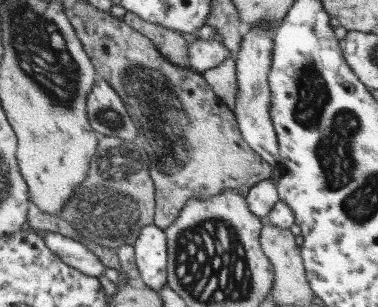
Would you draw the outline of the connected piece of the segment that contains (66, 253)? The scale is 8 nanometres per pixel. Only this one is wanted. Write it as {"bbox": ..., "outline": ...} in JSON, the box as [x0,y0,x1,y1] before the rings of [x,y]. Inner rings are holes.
{"bbox":[45,232,106,277],"outline":[[[47,232],[45,235],[49,248],[57,253],[67,265],[73,266],[90,277],[100,277],[106,271],[106,265],[84,242],[62,235],[58,232]]]}

